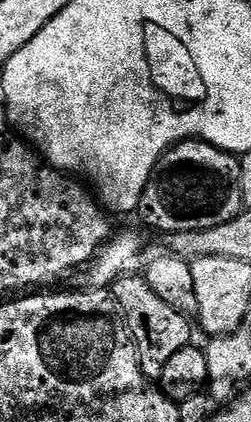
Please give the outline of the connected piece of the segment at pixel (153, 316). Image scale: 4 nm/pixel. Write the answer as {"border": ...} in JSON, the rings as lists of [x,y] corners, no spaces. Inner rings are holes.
{"border":[[[133,274],[118,278],[110,285],[110,291],[112,299],[119,303],[122,319],[132,336],[132,341],[136,343],[136,357],[142,374],[148,380],[159,381],[166,362],[170,362],[173,354],[178,354],[178,350],[193,343],[193,321],[178,314],[178,310],[174,310],[172,306],[166,306],[166,302],[162,302],[162,298],[158,298],[158,294],[150,290],[143,275]]]}

